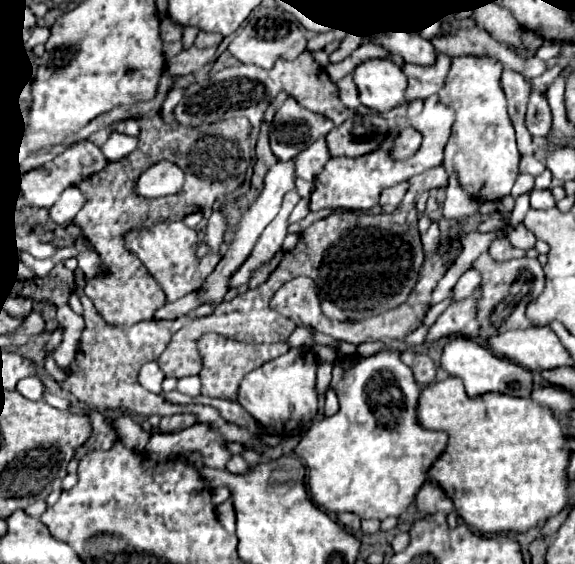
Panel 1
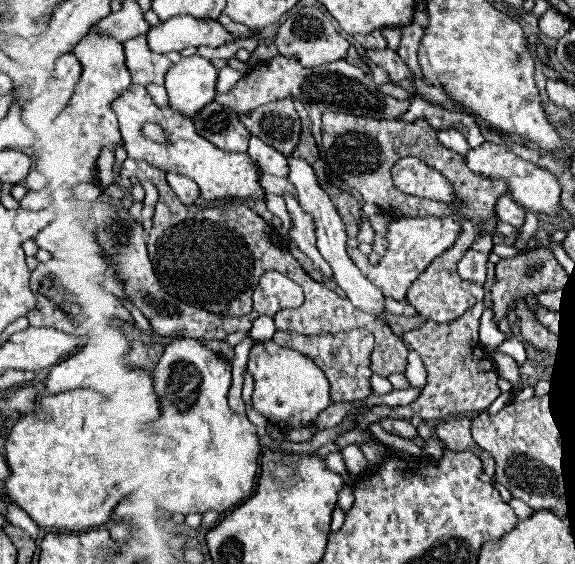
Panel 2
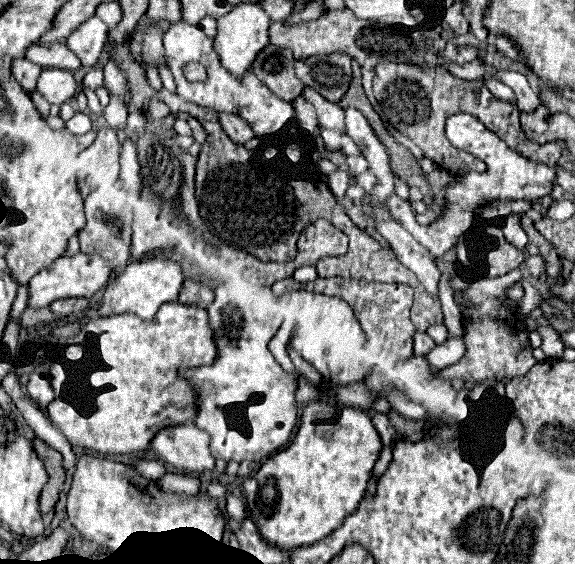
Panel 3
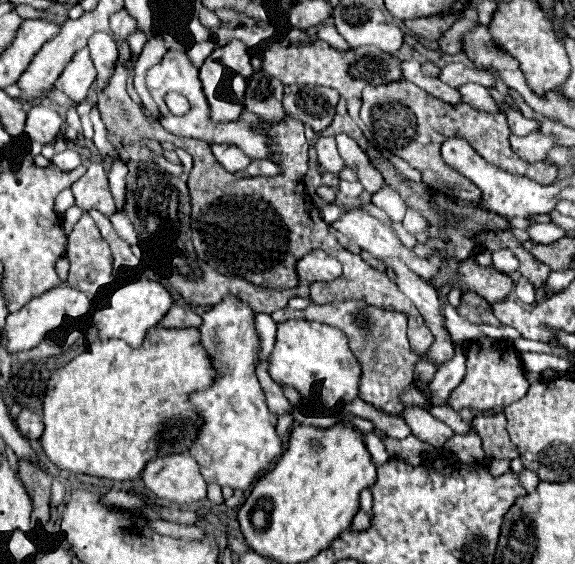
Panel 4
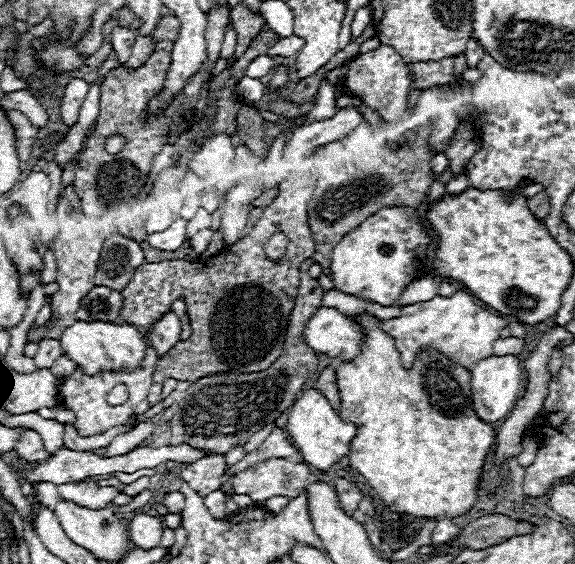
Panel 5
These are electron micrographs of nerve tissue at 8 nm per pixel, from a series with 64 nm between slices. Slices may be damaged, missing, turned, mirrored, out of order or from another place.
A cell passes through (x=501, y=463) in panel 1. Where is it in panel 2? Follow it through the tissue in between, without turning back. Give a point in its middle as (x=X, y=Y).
(x=69, y=460)

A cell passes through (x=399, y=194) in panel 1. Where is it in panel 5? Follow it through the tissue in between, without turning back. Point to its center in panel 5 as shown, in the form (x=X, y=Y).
(x=167, y=333)

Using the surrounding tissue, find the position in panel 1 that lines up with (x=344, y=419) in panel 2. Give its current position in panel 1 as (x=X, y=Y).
(x=221, y=422)

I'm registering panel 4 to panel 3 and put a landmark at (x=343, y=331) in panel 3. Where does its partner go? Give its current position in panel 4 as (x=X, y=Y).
(x=340, y=356)

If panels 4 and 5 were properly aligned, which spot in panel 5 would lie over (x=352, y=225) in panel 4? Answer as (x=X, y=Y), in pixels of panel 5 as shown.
(x=236, y=217)

